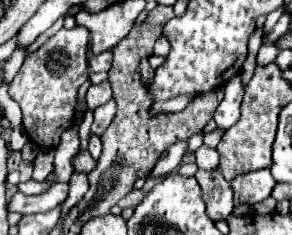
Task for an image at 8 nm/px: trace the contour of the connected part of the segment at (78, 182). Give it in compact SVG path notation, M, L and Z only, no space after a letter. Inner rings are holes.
M74 170L72 178L70 178L70 194L62 208L68 208L68 212L70 212L70 208L74 208L84 198L86 190L88 190L88 174Z

